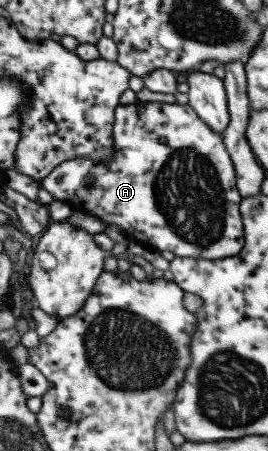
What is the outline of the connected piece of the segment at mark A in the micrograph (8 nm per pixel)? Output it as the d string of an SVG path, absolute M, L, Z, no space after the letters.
M135 101L132 104L119 104L114 111L113 132L118 147L113 151L110 161L95 163L93 159L80 156L69 161L63 161L55 167L49 175L40 180L39 187L49 191L53 199L66 202L74 208L84 209L85 212L98 217L106 225L119 225L132 241L145 243L159 252L171 251L179 257L205 258L218 260L223 257L237 255L244 246L244 225L240 214L240 201L242 197L236 185L236 171L229 153L223 143L221 134L215 133L196 113L189 104L169 104L163 101Z

